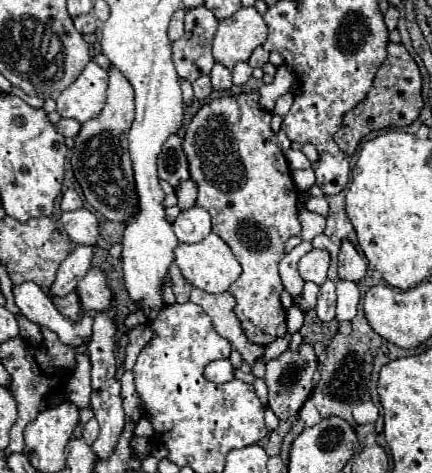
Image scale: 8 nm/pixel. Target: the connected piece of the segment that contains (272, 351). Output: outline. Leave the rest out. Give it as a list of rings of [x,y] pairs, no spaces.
[[[287,333],[285,337],[281,337],[281,339],[273,341],[273,343],[269,343],[269,345],[265,347],[265,353],[263,353],[263,363],[269,363],[271,359],[277,359],[283,351],[287,351],[287,347],[289,347],[289,339],[291,339],[291,335]]]

